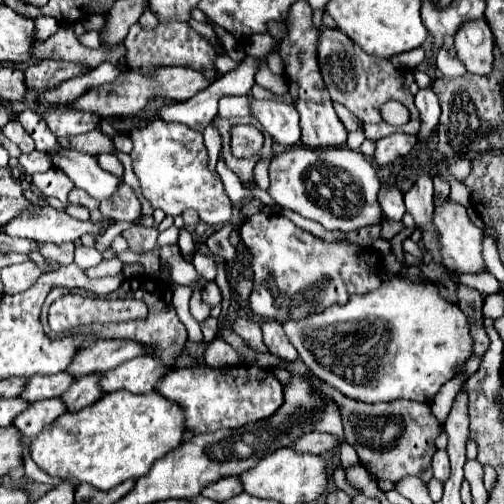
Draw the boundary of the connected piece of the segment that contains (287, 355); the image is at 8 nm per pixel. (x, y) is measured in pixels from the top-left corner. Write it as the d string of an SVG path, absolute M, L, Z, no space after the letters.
M264 321L262 331L264 331L264 343L272 355L276 355L288 363L296 361L298 353L290 345L290 341L286 341L286 333L282 333L282 325L278 321Z

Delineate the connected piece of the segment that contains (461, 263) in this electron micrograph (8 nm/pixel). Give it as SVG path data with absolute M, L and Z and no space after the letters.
M434 199L434 223L440 233L440 245L442 245L442 259L444 265L454 273L484 273L486 265L482 259L482 239L484 233L478 229L466 215L466 209L458 203L452 203L450 199Z

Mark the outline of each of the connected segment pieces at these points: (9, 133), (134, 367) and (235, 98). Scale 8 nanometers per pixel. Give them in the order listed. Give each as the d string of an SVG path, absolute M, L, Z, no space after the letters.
M10 120L4 126L4 135L10 139L10 141L14 141L20 149L22 149L22 153L30 153L30 151L34 151L34 141L32 141L32 137L25 133L22 125L17 120Z
M140 355L102 373L98 387L106 395L116 389L126 389L130 393L150 393L166 371L168 369L158 359Z
M226 95L219 100L218 115L222 118L250 115L250 95Z

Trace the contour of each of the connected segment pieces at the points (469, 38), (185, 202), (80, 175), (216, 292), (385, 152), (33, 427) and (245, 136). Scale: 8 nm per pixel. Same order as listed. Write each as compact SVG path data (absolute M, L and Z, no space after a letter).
M484 19L464 21L454 35L454 45L458 51L458 59L466 65L470 73L476 75L490 73L494 37Z
M154 99L144 109L144 113L134 115L138 119L150 119L150 125L146 129L134 129L134 133L130 133L130 139L134 141L134 149L130 153L132 167L140 179L144 199L150 201L154 209L162 209L172 217L182 215L186 209L194 209L208 225L228 223L232 215L232 201L224 193L222 181L208 171L208 151L204 147L202 133L194 133L192 129L186 129L186 125L170 125L158 121L154 113L166 103L174 101Z
M62 149L62 153L52 153L52 163L54 167L62 167L74 185L84 189L96 201L112 199L112 195L118 191L118 185L122 183L120 177L104 171L94 155Z
M210 281L210 283L206 285L204 295L202 295L202 301L204 301L206 305L210 305L210 307L214 307L214 305L218 305L218 303L222 301L222 297L220 297L220 289L218 289L218 285L216 285L214 281Z
M394 133L386 139L376 141L376 151L374 151L374 161L378 165L390 165L400 157L406 157L408 153L412 153L418 145L418 137L414 135L402 135L402 133Z
M46 399L46 401L36 401L30 403L28 409L24 409L16 419L14 427L18 429L22 439L34 439L44 427L54 423L62 413L66 413L62 401L58 399Z
M236 125L230 129L230 147L236 157L254 157L264 143L262 131L252 125Z

